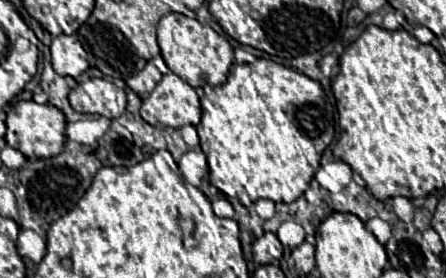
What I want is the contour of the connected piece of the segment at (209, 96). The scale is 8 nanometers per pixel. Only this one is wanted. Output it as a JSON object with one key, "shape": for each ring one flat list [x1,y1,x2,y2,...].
{"shape":[[257,59,245,65,235,63,227,81,217,89,211,87,201,97,201,111,203,115,197,125,197,133,207,157,209,180,225,196,238,199,246,207,257,199,291,203,301,197,319,167,323,149,333,141,335,133,335,121,331,125,333,111,319,81,269,59]]}

